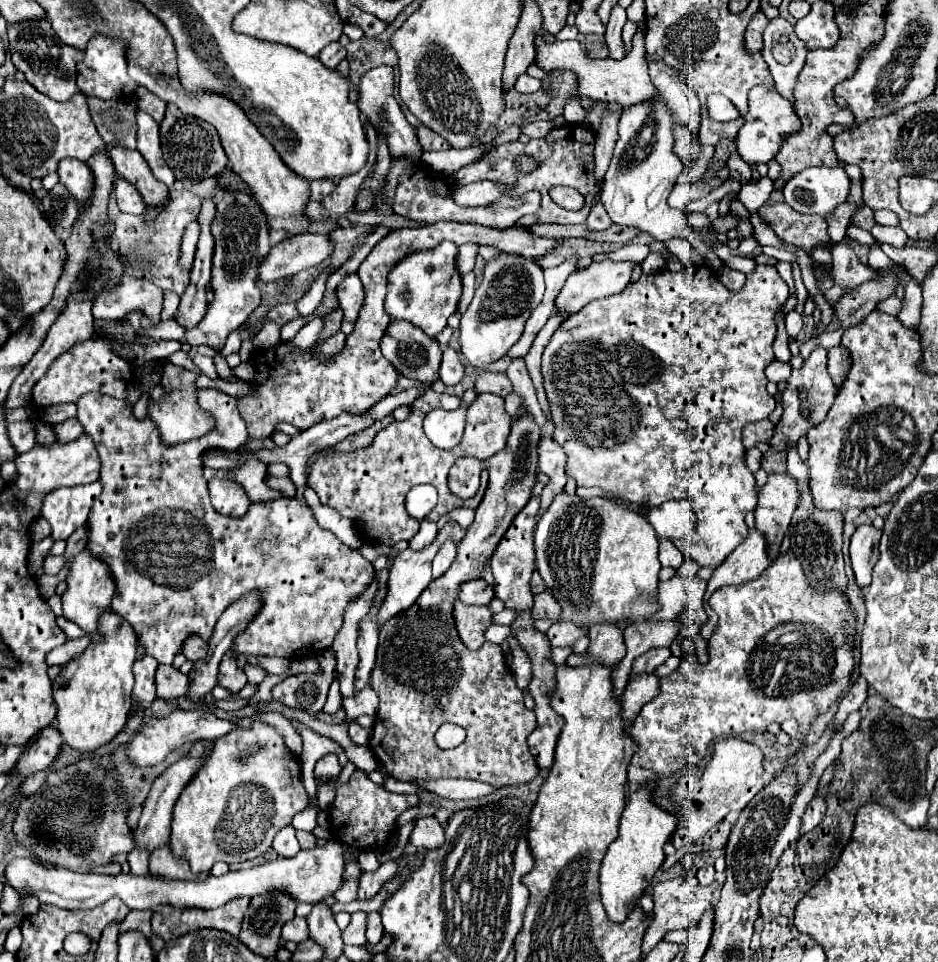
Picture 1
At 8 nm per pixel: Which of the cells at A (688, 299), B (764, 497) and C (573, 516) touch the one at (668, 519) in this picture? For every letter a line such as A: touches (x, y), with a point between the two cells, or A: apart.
A: touches (679, 498)
B: apart
C: touches (652, 527)

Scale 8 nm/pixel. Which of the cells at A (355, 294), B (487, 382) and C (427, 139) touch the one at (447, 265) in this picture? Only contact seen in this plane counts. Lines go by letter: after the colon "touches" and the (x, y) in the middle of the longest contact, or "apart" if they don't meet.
A: apart
B: apart
C: apart

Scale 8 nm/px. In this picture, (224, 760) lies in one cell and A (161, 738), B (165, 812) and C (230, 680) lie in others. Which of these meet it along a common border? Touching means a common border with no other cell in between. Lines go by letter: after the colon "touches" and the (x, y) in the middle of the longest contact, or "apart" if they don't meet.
A: touches (226, 734)
B: touches (179, 795)
C: apart

